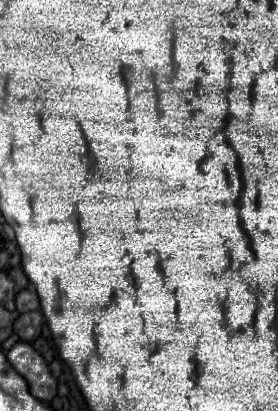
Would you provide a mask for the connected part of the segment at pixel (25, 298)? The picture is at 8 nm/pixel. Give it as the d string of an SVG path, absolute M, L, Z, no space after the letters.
M20 290L16 296L16 310L18 312L32 312L40 308L38 294L34 290Z

